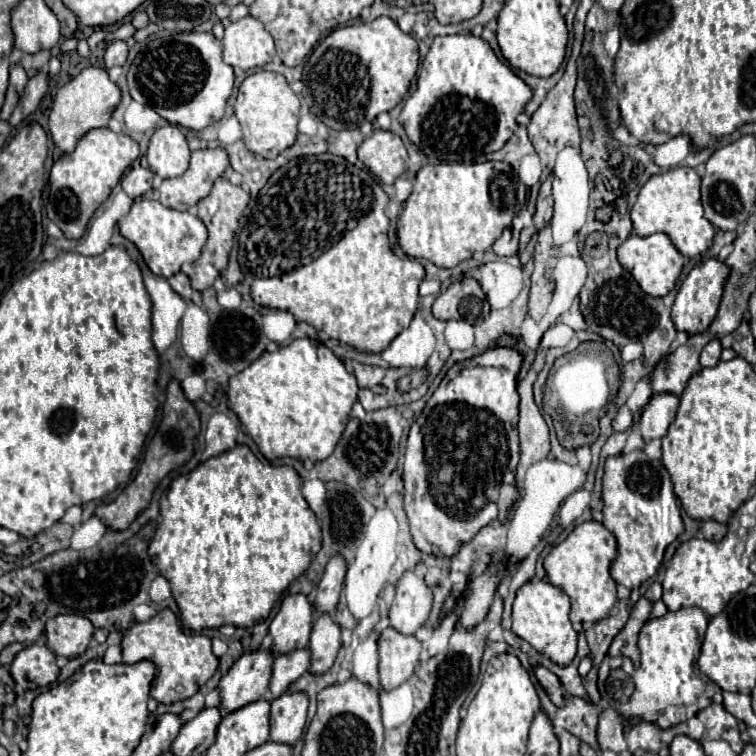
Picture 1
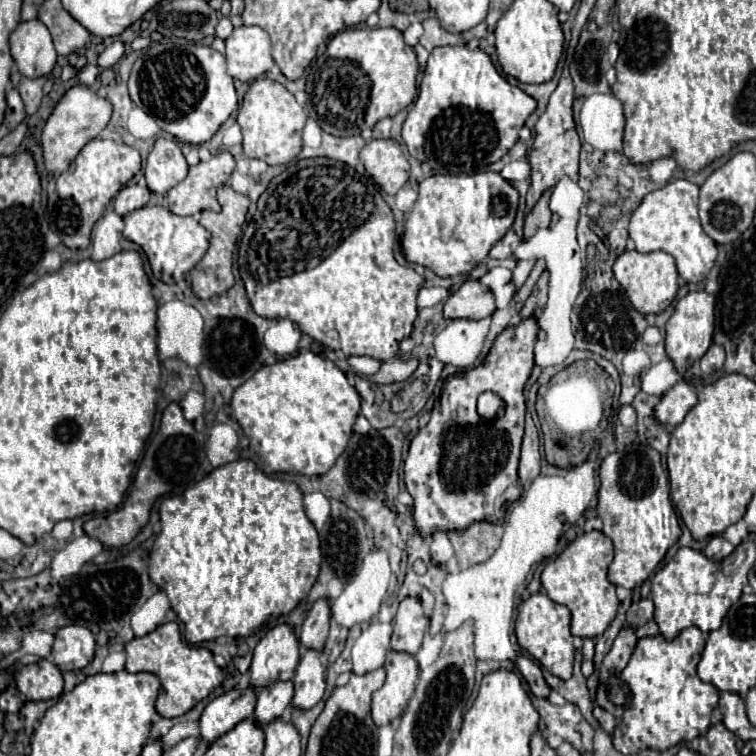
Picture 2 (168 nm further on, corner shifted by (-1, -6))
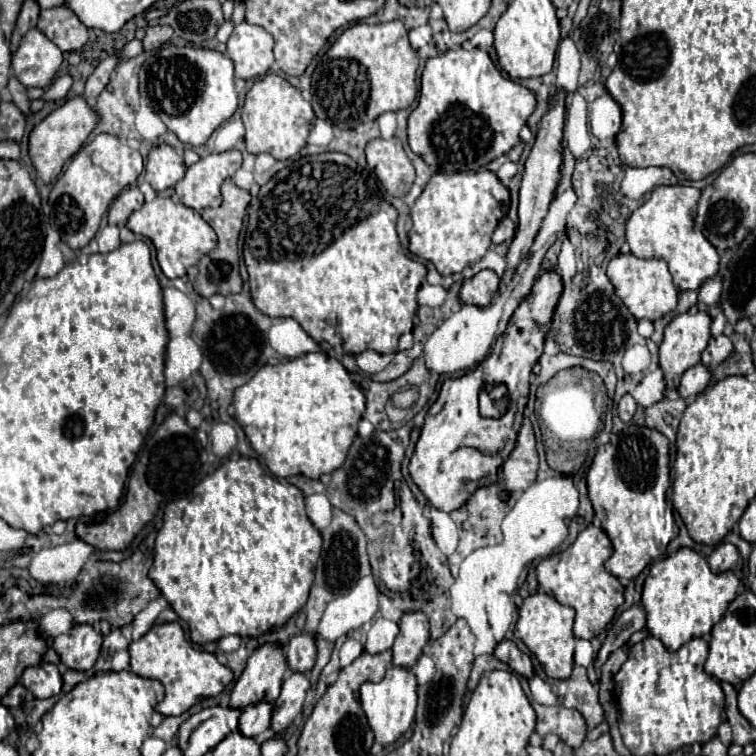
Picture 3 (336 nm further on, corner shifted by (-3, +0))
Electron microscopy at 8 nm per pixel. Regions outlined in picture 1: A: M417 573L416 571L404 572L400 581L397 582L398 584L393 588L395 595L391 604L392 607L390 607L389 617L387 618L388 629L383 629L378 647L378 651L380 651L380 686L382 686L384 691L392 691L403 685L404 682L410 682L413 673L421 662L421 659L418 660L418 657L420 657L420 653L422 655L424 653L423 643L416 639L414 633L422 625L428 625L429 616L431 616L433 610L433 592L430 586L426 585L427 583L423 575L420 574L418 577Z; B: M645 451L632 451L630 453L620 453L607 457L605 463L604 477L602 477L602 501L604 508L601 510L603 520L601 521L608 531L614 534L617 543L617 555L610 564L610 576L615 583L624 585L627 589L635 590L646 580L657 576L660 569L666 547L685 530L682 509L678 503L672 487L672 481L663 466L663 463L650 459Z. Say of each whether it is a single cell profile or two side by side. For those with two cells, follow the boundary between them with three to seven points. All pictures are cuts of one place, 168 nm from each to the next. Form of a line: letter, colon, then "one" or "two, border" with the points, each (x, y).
A: two, border (388, 626), (401, 632), (413, 636)
B: one

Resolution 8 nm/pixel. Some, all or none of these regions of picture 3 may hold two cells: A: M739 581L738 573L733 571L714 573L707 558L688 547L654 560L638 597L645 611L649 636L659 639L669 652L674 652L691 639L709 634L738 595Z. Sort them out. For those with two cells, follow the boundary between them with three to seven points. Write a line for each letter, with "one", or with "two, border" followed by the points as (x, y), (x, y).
A: one

